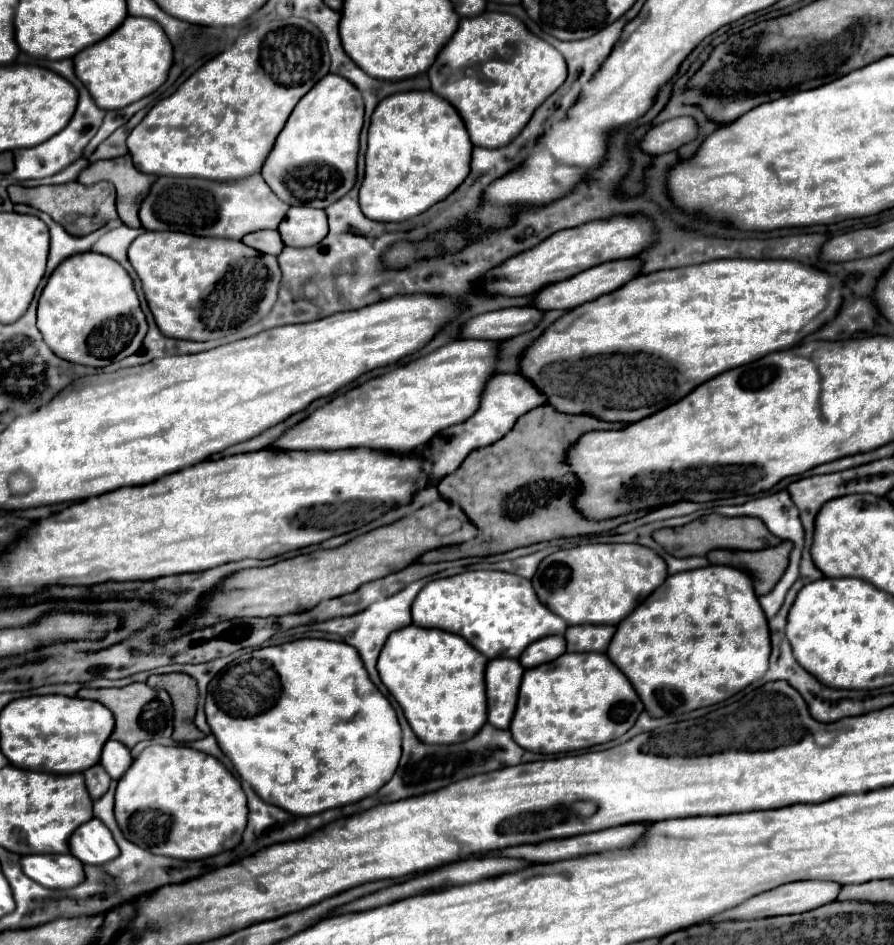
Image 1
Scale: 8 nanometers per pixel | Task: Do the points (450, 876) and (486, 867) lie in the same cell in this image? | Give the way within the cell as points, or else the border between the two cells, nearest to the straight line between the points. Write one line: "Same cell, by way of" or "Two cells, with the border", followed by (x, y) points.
Same cell, by way of (468, 873)

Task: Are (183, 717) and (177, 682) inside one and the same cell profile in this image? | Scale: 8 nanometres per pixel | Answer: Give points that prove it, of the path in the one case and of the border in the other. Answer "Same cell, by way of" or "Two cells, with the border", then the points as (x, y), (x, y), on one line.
Same cell, by way of (182, 700)

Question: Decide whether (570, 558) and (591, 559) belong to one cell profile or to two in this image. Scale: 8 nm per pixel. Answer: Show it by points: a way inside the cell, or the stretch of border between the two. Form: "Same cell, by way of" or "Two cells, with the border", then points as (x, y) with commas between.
Same cell, by way of (580, 560)

